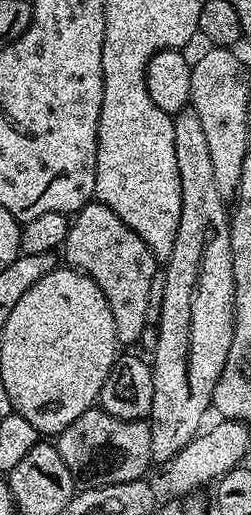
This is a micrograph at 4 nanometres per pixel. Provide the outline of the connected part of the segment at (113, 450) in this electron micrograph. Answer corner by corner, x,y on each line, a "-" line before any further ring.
88,408
67,430
56,437
55,443
67,470
82,485
98,488
104,484
122,484
142,479
154,463
151,452
151,430
144,420
120,420
107,414
104,408

